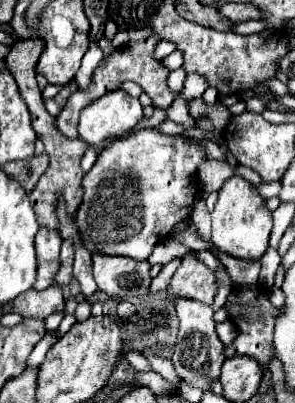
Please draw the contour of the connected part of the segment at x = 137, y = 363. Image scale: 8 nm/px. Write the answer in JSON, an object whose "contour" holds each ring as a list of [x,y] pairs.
{"contour":[[[129,351],[125,354],[125,358],[129,362],[129,364],[137,371],[141,372],[152,371],[151,365],[147,360],[146,360],[146,366],[142,366],[144,364],[142,363],[142,355],[137,352]]]}

